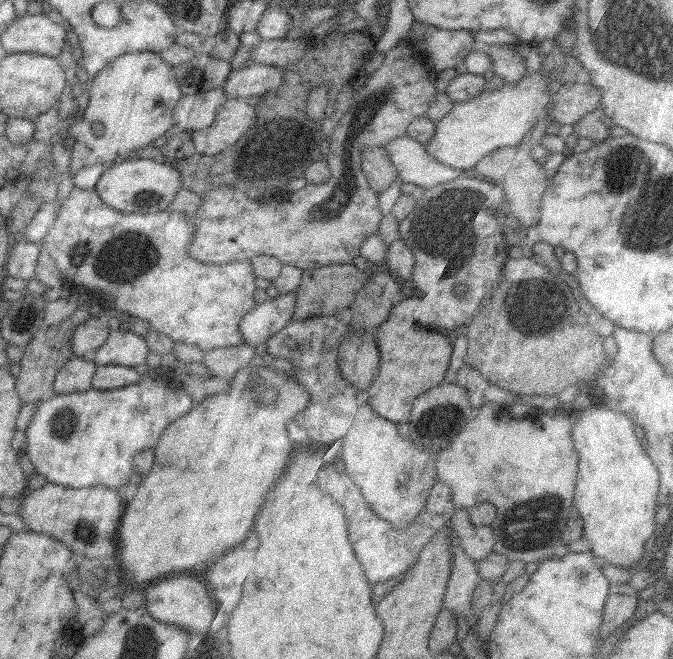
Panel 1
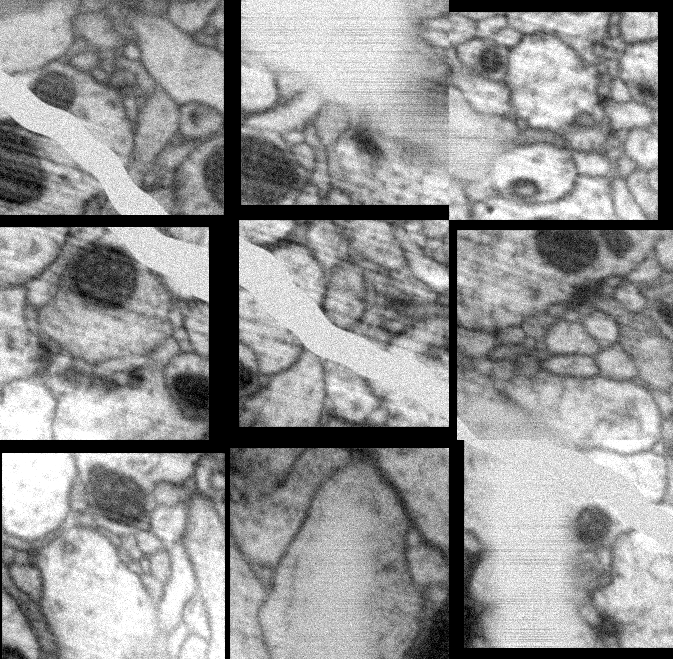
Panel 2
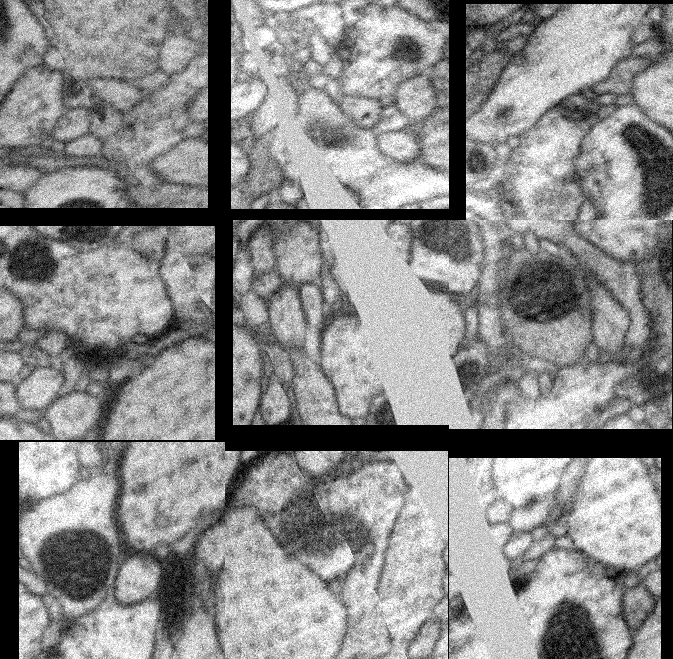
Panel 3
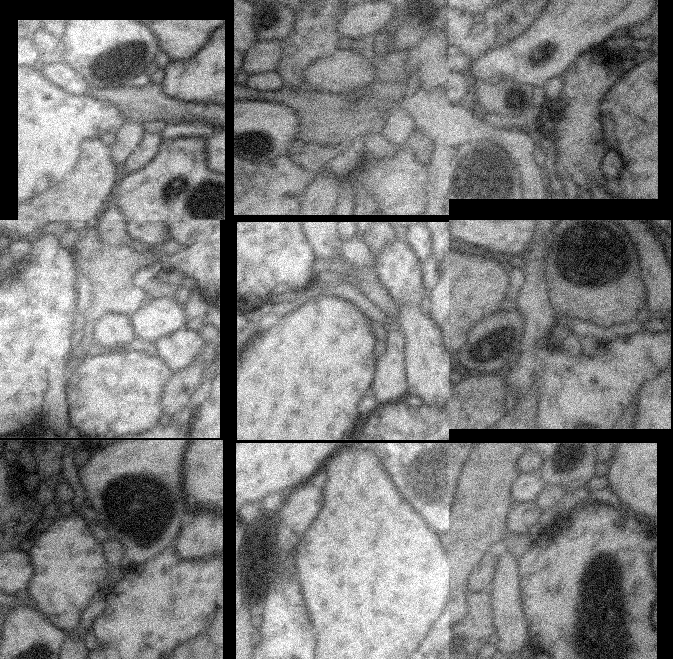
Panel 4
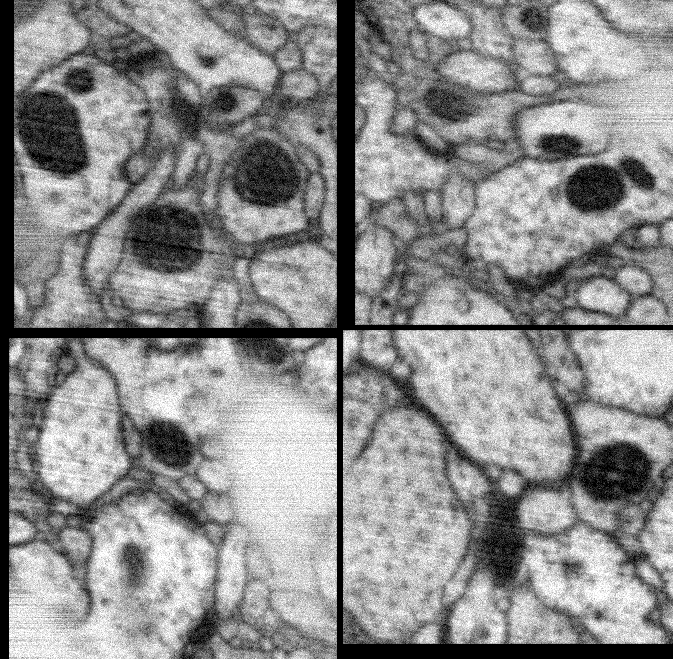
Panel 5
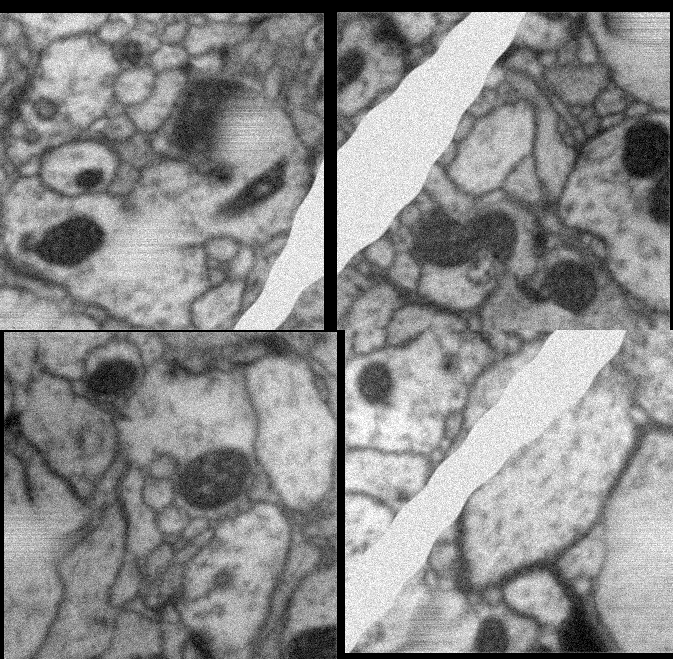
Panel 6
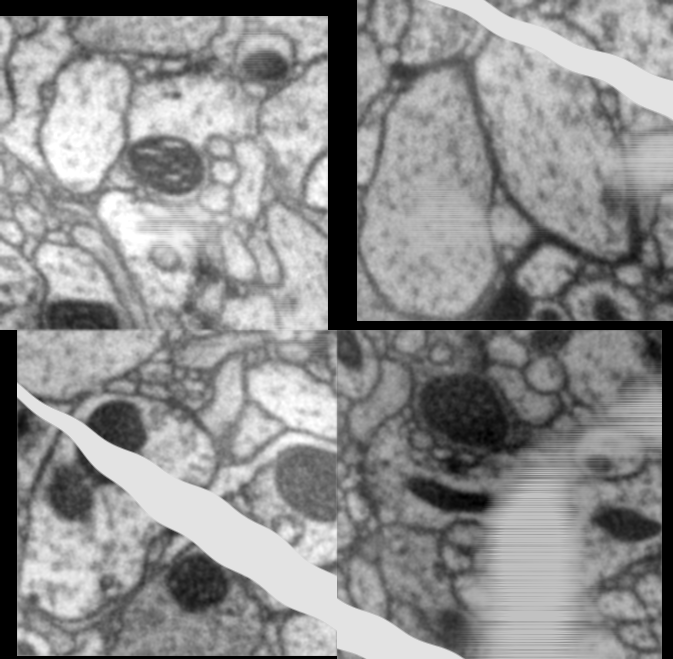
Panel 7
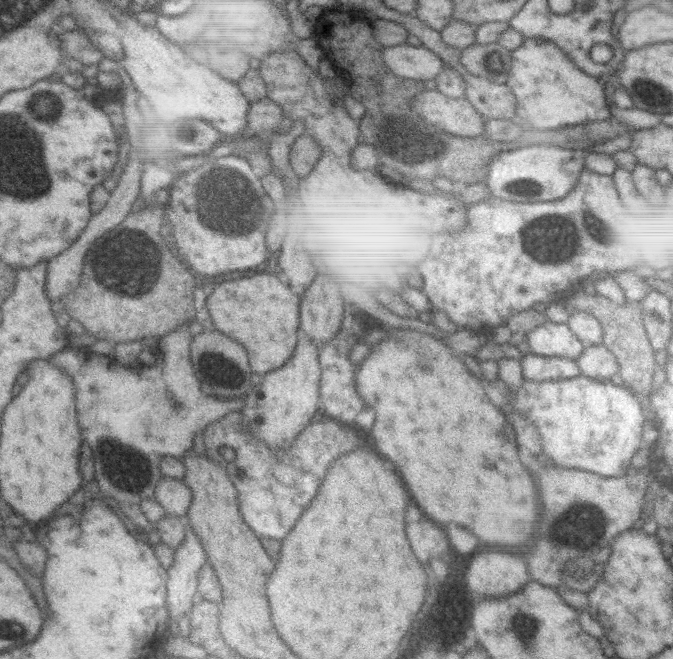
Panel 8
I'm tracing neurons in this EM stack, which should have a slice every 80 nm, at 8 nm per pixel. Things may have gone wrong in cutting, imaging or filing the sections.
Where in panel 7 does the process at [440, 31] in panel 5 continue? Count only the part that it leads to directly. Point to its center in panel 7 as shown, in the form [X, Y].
[500, 346]

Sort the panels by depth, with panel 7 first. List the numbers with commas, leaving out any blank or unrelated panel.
7, 6, 1, 2, 8, 5, 4, 3

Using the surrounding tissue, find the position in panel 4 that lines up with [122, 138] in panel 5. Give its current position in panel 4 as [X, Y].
[621, 138]

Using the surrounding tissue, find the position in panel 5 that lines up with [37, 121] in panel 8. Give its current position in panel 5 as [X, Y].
[75, 96]

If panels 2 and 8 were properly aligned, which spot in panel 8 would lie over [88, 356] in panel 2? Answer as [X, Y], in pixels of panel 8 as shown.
[113, 337]

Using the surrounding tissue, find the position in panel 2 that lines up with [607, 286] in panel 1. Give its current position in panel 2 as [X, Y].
[37, 248]

